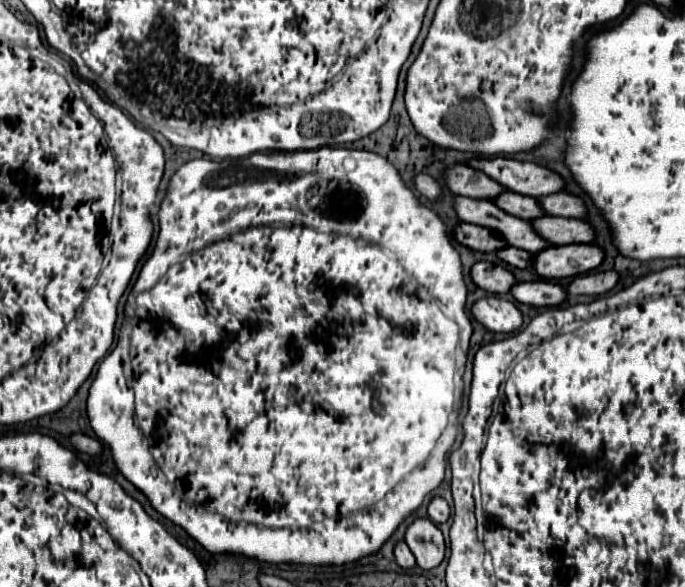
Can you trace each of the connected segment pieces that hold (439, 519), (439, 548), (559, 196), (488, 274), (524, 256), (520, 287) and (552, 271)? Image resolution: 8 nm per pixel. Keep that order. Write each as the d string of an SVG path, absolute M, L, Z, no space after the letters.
M440 496L432 498L432 500L430 500L430 504L428 504L428 516L430 516L436 524L446 522L446 520L448 520L448 516L450 516L450 508L448 508L446 500L444 500L444 498L440 498Z
M414 518L406 528L404 540L422 570L436 568L444 560L444 536L430 518Z
M564 192L542 196L538 198L538 204L546 214L552 214L552 216L566 216L566 218L584 218L586 216L584 202Z
M476 262L470 270L472 282L492 294L506 294L514 284L514 276L510 270L490 264L490 262Z
M510 246L498 250L498 258L504 260L506 264L514 266L514 268L530 268L530 266L532 266L532 256L530 256L530 252L518 250L518 248L510 248Z
M534 280L534 282L516 282L510 290L510 294L530 306L558 306L566 298L566 290L558 284L546 282L546 280Z
M592 244L548 246L534 254L534 272L542 278L570 278L594 270L604 254Z

